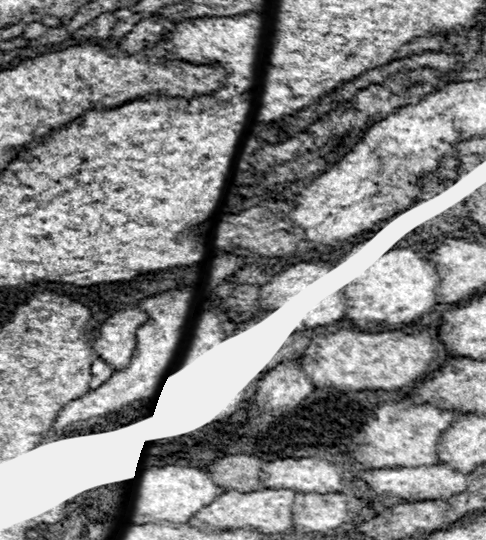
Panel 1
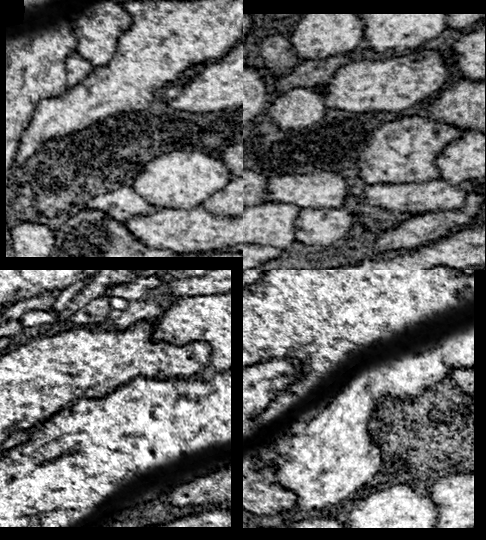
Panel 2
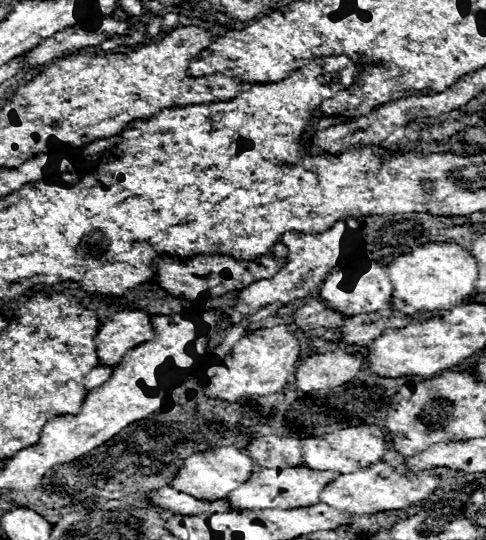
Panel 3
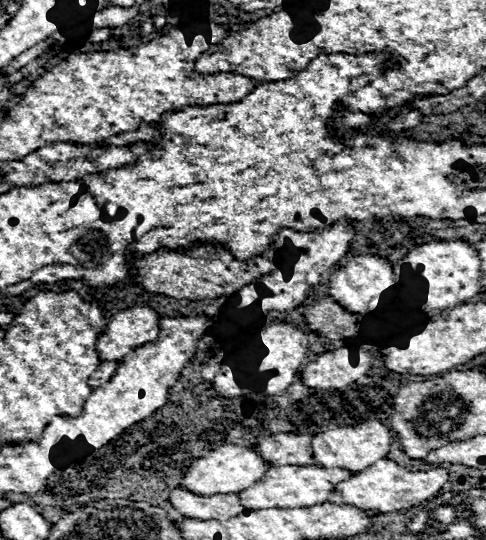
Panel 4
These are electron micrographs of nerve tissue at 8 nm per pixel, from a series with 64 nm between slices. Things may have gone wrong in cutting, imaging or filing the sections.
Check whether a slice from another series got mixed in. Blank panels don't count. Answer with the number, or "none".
none

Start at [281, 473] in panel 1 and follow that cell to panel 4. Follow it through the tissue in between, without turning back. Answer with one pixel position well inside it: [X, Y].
[355, 449]

